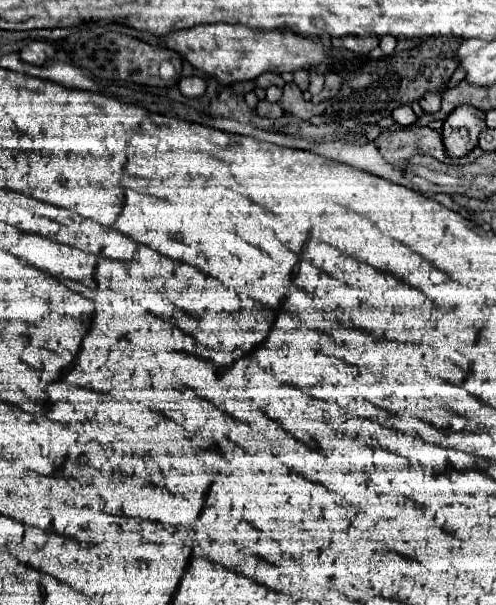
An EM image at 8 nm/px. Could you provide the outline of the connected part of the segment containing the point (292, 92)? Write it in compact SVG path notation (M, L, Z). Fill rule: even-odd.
M287 83L283 87L281 105L283 105L283 109L287 113L291 113L297 119L311 119L315 115L323 115L325 113L325 105L313 105L313 103L305 101L301 97L301 89L297 87L297 83Z

